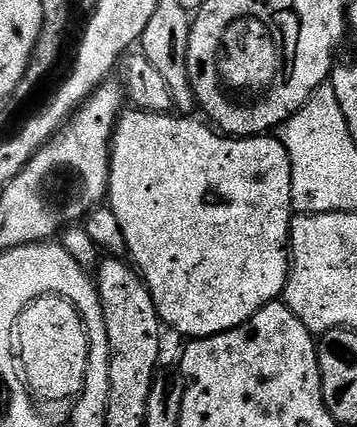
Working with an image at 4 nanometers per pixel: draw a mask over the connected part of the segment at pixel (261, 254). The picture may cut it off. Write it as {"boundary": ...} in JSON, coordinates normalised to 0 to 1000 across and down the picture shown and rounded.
{"boundary":[[[350,260],[328,276],[328,300],[317,304],[317,337],[305,361],[303,487],[314,489],[333,532],[345,532],[345,560],[359,600],[387,639],[406,653],[406,670],[429,696],[454,754],[473,761],[518,794],[588,789],[625,775],[664,770],[692,747],[703,747],[739,714],[756,714],[796,689],[815,618],[815,548],[821,543],[821,459],[815,457],[815,372],[804,344],[765,316],[669,321],[622,316],[571,281],[541,283],[529,269],[468,265],[398,265]]]}

